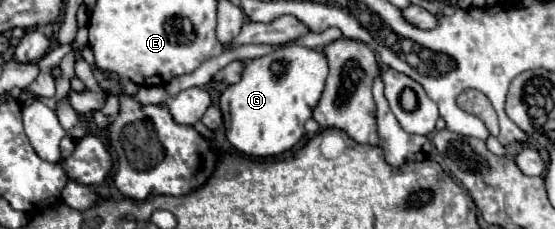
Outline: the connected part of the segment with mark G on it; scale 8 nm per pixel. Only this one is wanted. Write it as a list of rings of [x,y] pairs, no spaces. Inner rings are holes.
[[[286,45],[270,55],[252,59],[244,67],[244,75],[236,85],[228,85],[220,97],[226,138],[232,147],[250,157],[276,157],[292,149],[304,135],[304,123],[312,117],[312,111],[322,95],[324,81],[328,75],[328,63],[324,55],[316,49],[306,49],[298,45]]]

